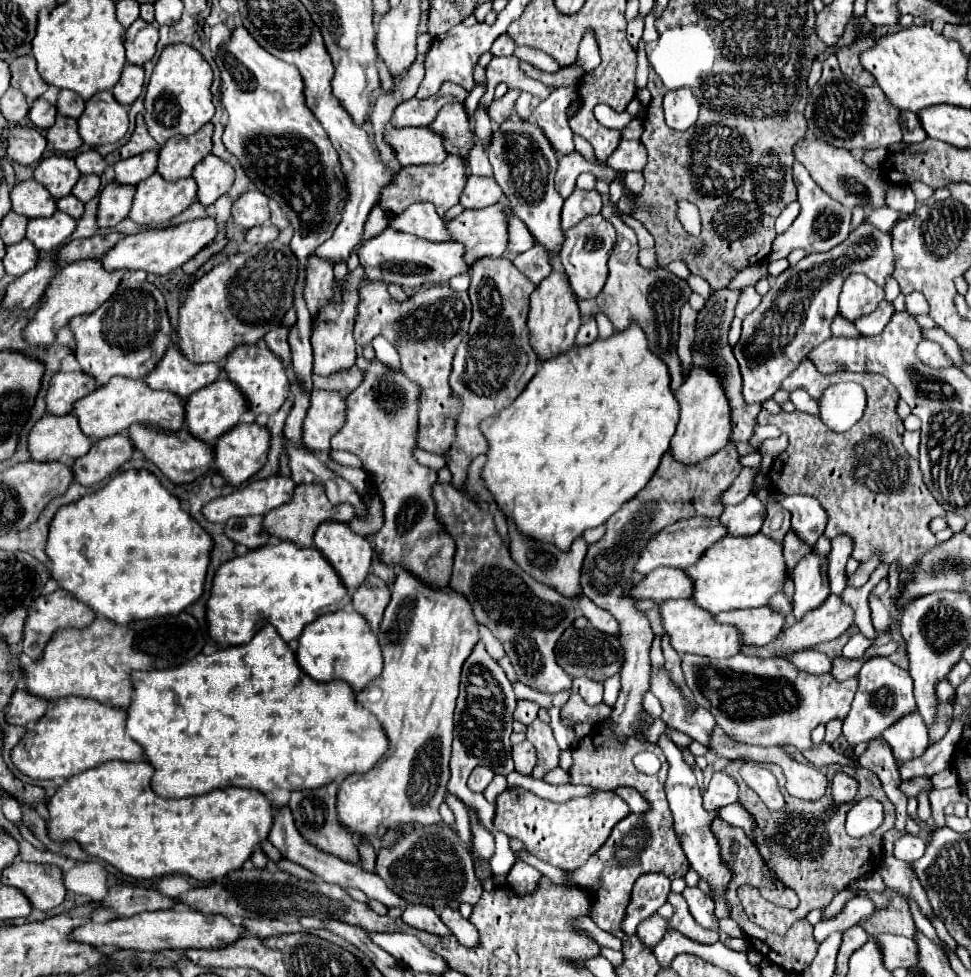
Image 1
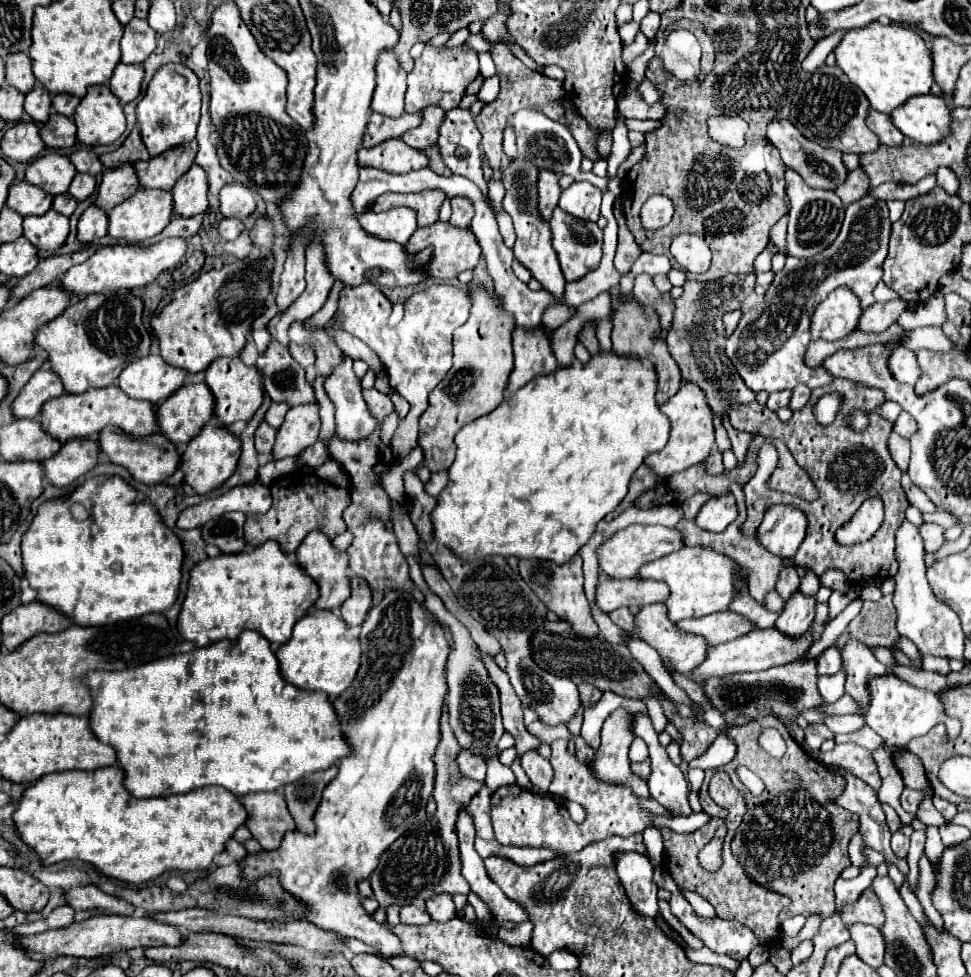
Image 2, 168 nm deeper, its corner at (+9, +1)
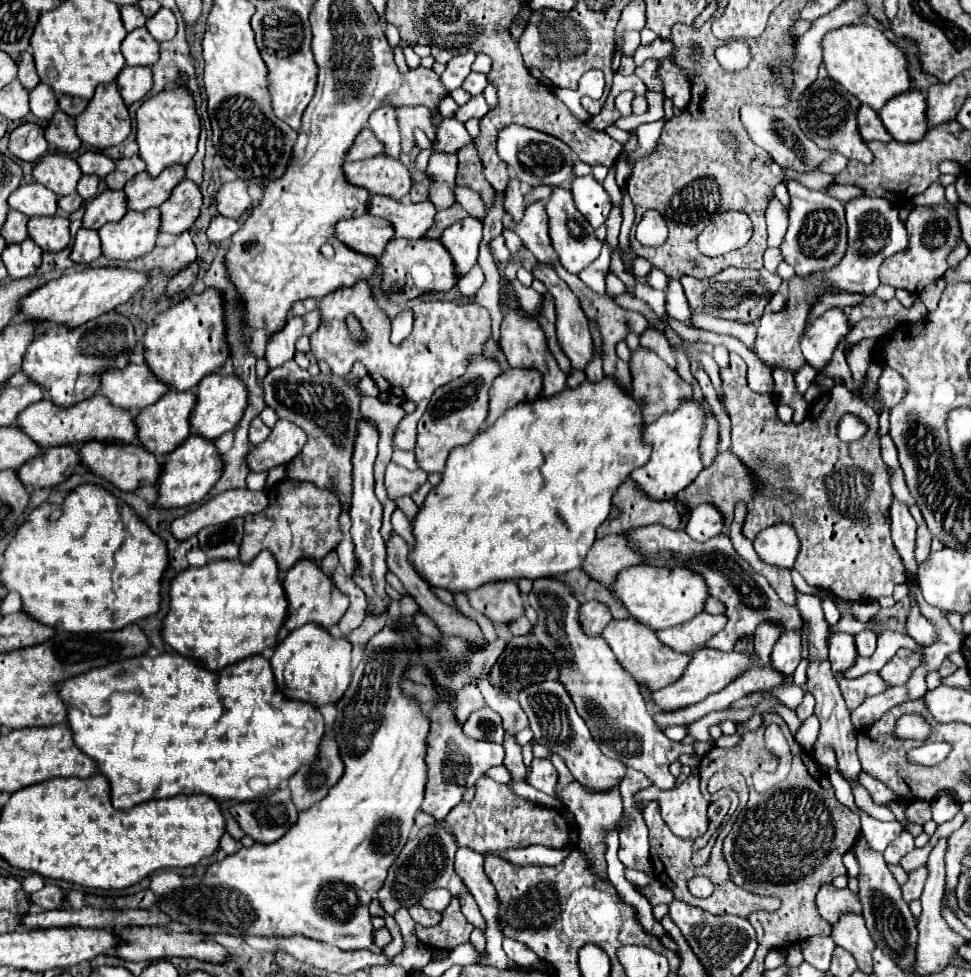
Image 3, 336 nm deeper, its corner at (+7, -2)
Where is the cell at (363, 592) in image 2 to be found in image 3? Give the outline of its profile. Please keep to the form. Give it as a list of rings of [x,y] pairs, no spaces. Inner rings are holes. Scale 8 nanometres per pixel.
[[[335,573],[331,579],[337,585],[337,589],[349,597],[349,607],[347,607],[345,615],[341,617],[341,621],[339,621],[341,633],[349,635],[367,617],[367,597],[365,597],[365,593],[349,577]]]

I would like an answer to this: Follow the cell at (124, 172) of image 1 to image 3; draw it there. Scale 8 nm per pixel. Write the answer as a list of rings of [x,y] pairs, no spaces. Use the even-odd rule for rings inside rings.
[[[103,191],[97,199],[85,205],[83,227],[85,229],[101,229],[105,223],[119,221],[127,213],[123,191]]]

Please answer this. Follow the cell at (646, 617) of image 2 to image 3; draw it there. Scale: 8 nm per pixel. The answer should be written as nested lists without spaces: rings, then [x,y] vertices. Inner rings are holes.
[[[613,619],[603,629],[601,635],[607,641],[607,645],[611,647],[611,651],[615,653],[617,661],[631,673],[631,677],[639,683],[639,687],[645,687],[649,691],[657,691],[657,689],[663,689],[663,687],[675,683],[691,661],[689,655],[675,653],[673,649],[661,645],[661,641],[657,639],[653,629],[647,629],[641,623],[637,625],[637,621],[633,621],[633,619],[623,619],[623,621]]]

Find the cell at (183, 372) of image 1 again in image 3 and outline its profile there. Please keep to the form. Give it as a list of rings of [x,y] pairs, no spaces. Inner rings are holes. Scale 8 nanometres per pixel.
[[[127,365],[125,369],[107,369],[101,373],[101,389],[115,407],[129,409],[133,413],[157,403],[167,393],[167,385],[157,381],[149,367]]]

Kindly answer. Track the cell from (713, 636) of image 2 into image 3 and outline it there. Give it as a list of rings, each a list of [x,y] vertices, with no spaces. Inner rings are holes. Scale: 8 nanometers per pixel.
[[[697,613],[693,621],[687,621],[685,625],[677,625],[671,629],[657,631],[657,637],[663,645],[675,649],[677,653],[689,653],[699,651],[709,637],[719,633],[727,623],[725,615],[709,615],[709,613]]]

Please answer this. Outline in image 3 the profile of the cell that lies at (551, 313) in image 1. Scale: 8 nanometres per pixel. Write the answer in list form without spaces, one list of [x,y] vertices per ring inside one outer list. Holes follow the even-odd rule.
[[[509,369],[501,373],[489,389],[489,415],[483,427],[491,427],[513,405],[533,401],[541,393],[541,373],[535,369]]]

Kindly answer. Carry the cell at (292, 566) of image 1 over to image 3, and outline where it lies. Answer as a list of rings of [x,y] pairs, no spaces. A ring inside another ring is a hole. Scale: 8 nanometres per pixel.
[[[269,551],[259,553],[249,565],[239,559],[209,561],[203,567],[189,567],[171,579],[169,587],[169,613],[163,619],[161,637],[175,653],[197,661],[209,671],[219,671],[227,665],[241,661],[243,657],[261,653],[267,647],[275,647],[275,637],[287,617],[287,599],[279,581],[279,569]]]

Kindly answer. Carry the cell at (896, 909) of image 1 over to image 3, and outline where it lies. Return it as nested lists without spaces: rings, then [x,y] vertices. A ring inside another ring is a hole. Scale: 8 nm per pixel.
[[[821,885],[817,897],[815,897],[815,905],[819,915],[829,921],[835,923],[839,921],[841,911],[855,911],[861,913],[861,903],[859,897],[853,895],[849,889],[837,889],[835,885]]]

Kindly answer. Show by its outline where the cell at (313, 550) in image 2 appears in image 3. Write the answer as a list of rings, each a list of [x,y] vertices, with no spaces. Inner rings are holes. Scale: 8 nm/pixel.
[[[311,559],[299,561],[295,567],[291,567],[285,573],[283,591],[285,591],[285,599],[287,599],[287,619],[283,623],[283,629],[287,629],[287,631],[293,631],[305,623],[315,623],[323,629],[331,629],[333,625],[339,623],[345,609],[349,607],[347,595],[339,593],[337,587],[333,585],[333,581],[329,577],[325,577]]]

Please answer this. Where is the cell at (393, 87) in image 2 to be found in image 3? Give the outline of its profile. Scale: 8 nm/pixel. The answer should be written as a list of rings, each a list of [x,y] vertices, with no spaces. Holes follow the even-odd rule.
[[[379,107],[377,111],[373,111],[373,115],[369,117],[369,129],[383,145],[383,155],[399,159],[401,149],[399,149],[399,127],[395,107]]]

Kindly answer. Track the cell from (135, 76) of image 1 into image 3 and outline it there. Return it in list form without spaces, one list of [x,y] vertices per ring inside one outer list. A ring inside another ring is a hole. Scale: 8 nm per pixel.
[[[123,67],[117,77],[117,87],[127,105],[143,99],[153,87],[151,67]]]

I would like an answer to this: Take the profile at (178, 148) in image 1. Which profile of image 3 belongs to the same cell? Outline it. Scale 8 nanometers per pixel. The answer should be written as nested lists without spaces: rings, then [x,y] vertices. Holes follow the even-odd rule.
[[[175,165],[165,169],[157,179],[151,179],[147,173],[139,173],[131,181],[125,183],[125,203],[127,209],[131,211],[145,211],[149,207],[159,207],[173,187],[183,181],[185,177],[185,167]]]

